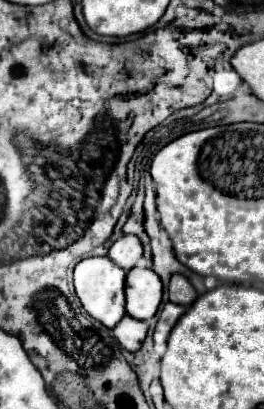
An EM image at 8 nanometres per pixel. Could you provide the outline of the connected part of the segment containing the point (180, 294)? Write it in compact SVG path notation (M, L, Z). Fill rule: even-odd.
M172 275L170 279L170 301L172 303L178 303L178 305L192 305L198 297L196 289L190 285L190 281L184 277L184 275Z

